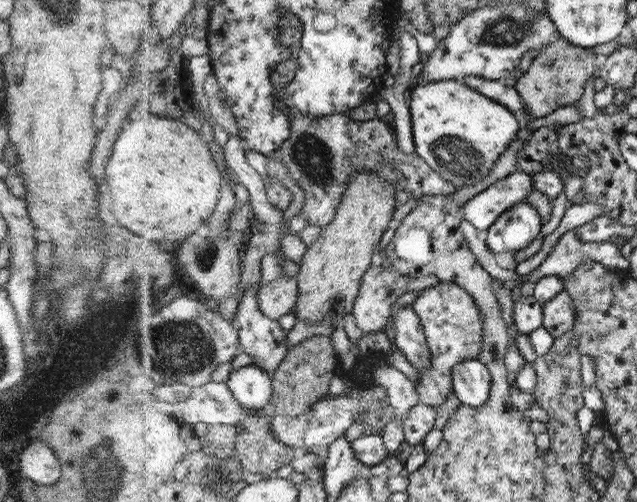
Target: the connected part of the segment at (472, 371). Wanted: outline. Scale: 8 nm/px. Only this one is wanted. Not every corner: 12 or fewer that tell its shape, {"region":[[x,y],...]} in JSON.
{"region":[[480,360],[452,367],[452,388],[461,404],[481,407],[492,374]]}

